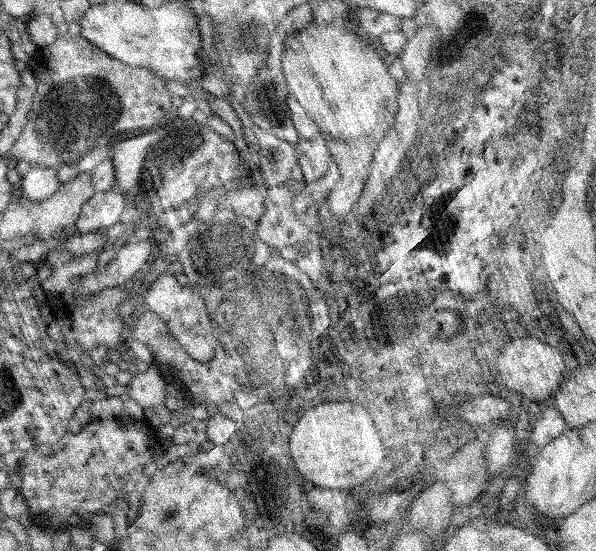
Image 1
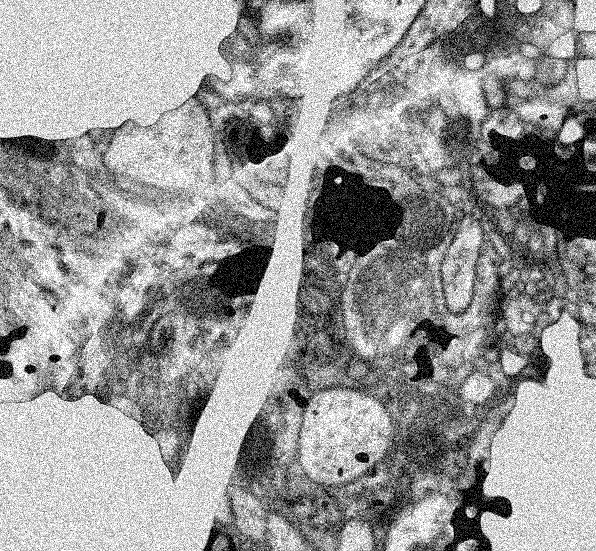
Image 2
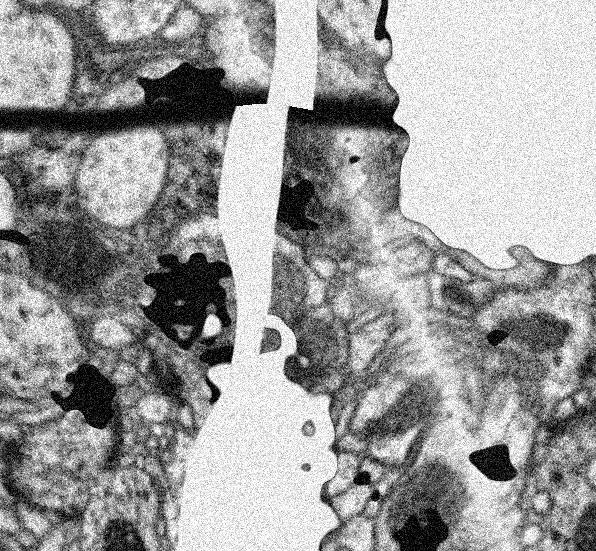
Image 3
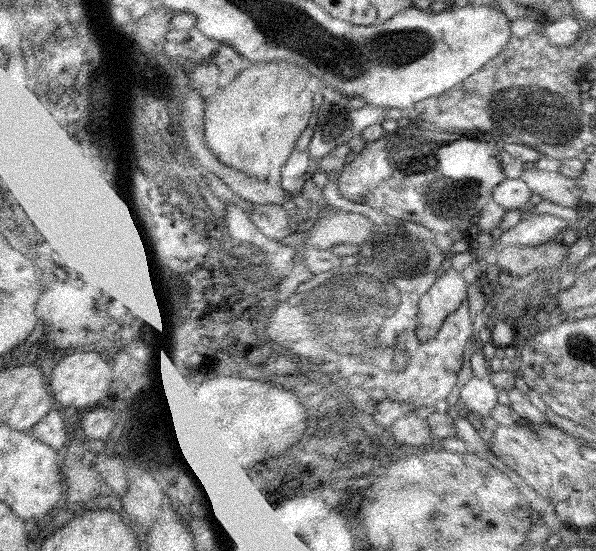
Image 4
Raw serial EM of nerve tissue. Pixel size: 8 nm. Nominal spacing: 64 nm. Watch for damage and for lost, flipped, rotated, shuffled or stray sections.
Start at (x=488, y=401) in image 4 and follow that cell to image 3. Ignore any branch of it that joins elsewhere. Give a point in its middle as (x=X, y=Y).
(x=152, y=408)

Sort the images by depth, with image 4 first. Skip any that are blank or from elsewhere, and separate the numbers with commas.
4, 2, 1, 3

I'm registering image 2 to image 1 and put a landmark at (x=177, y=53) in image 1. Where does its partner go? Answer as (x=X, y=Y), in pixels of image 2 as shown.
(x=303, y=56)

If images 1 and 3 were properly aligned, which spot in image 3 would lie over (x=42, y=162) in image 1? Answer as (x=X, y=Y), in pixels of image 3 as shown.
(x=377, y=539)

